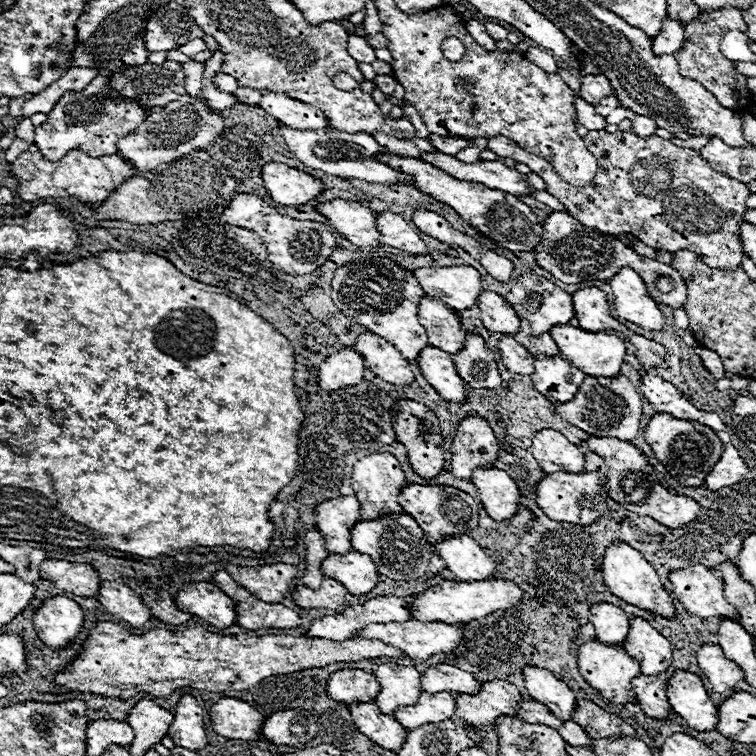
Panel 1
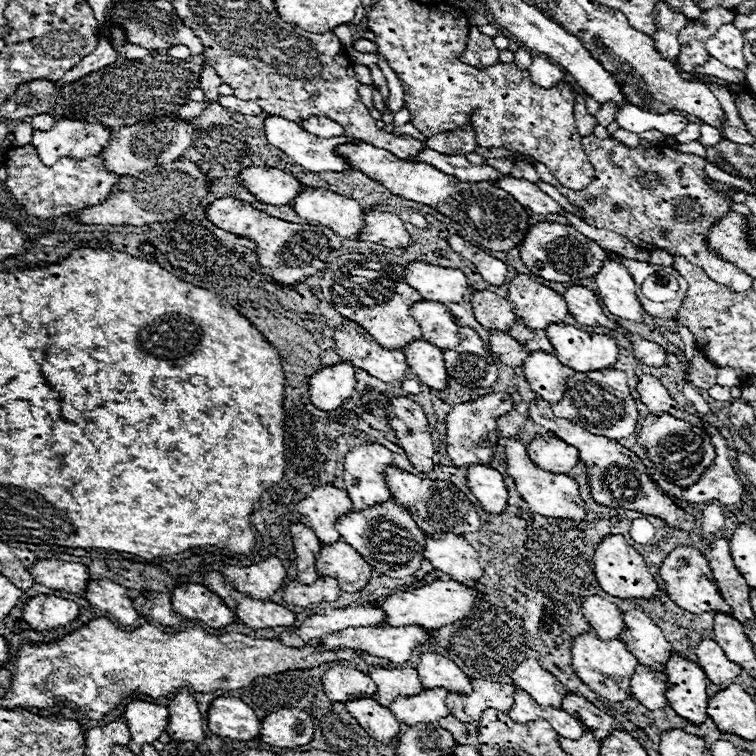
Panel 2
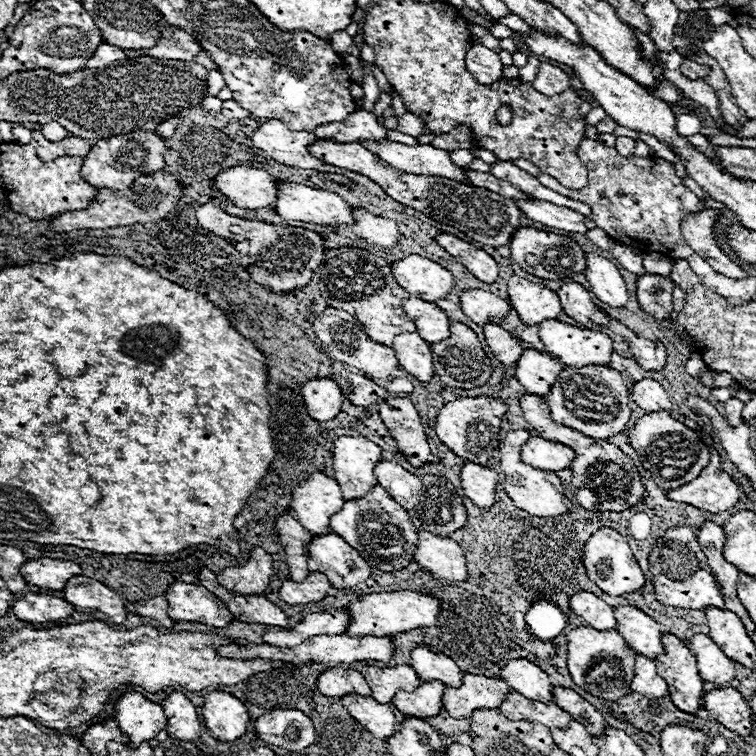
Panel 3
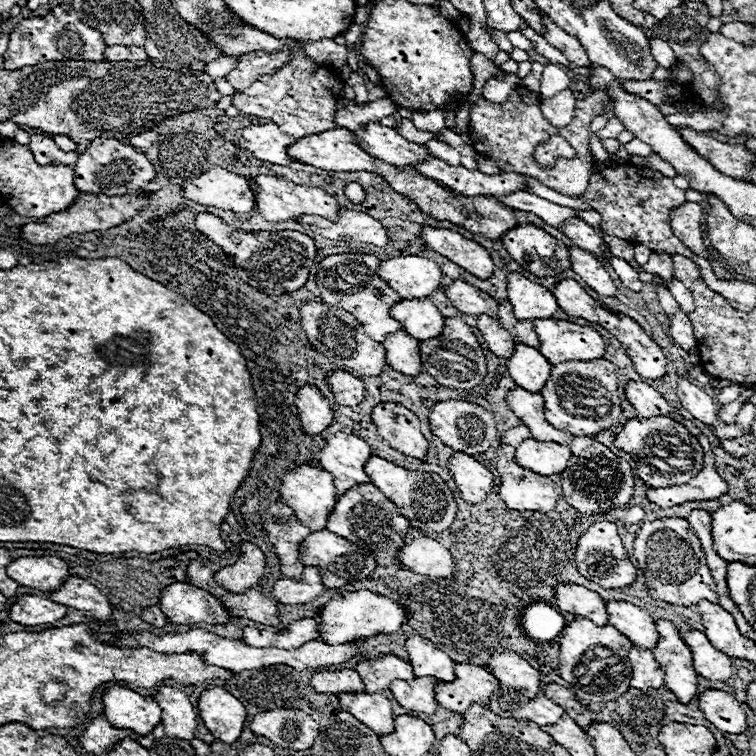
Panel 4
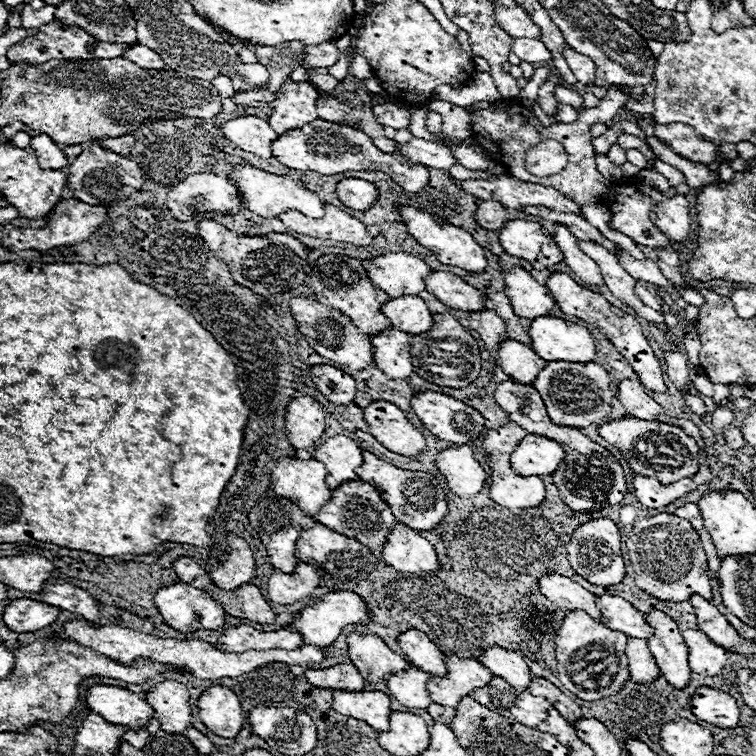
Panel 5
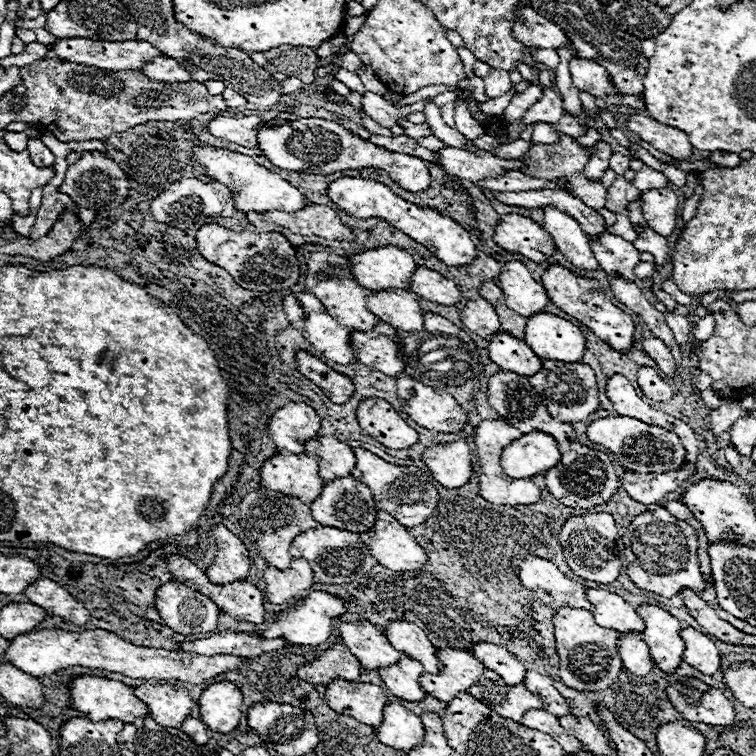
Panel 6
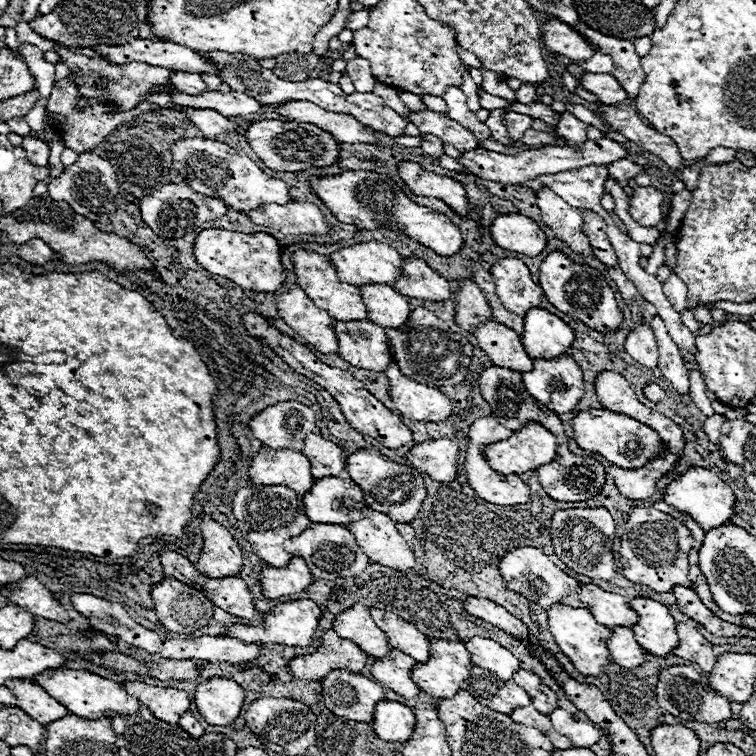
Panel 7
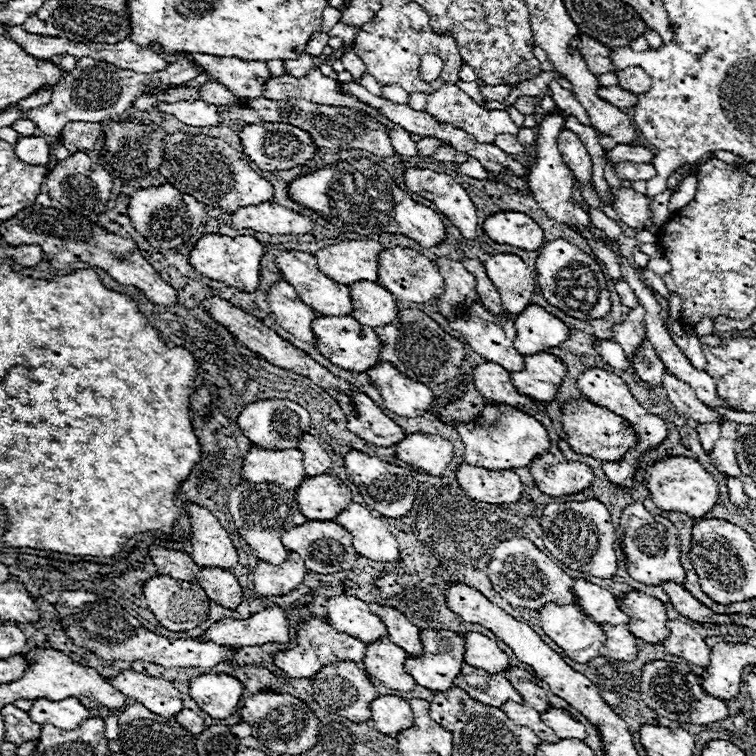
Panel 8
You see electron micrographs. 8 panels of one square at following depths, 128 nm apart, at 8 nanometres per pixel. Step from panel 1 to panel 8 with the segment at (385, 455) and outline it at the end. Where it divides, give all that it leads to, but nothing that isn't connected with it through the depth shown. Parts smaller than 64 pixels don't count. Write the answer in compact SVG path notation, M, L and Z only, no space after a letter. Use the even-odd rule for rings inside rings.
M304 434L298 450L304 454L304 472L306 476L316 476L316 474L326 474L332 466L332 460L328 458L326 450L318 444L318 440L312 434Z

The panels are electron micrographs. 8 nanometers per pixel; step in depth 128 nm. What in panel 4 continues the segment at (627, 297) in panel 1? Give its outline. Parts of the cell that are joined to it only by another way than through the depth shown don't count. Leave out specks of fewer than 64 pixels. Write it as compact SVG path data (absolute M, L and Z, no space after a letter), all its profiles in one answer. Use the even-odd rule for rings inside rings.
M568 246L570 250L570 262L572 262L572 270L598 294L602 296L616 296L616 282L612 280L610 272L606 268L602 268L602 264L590 256L588 252L582 252L580 248Z

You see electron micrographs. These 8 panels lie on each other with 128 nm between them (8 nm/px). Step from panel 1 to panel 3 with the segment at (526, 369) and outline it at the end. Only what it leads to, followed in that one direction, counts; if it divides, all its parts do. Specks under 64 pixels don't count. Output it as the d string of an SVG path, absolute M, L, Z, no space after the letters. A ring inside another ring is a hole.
M486 324L484 326L486 344L490 346L492 354L506 366L514 366L518 358L522 356L522 346L498 324Z

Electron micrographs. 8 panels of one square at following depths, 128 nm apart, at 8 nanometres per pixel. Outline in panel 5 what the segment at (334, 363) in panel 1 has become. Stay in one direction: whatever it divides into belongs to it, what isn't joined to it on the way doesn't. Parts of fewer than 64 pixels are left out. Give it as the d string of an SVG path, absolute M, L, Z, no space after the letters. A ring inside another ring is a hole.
M310 396L294 398L286 406L284 416L284 434L296 450L314 446L326 428L324 412L320 404Z

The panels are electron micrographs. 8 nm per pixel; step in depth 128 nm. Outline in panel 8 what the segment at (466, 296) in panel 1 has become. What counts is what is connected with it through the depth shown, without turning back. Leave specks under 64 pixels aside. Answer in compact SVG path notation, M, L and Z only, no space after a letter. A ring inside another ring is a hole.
M344 240L324 246L314 258L326 276L340 284L352 284L354 280L378 280L378 252L382 246L376 240Z

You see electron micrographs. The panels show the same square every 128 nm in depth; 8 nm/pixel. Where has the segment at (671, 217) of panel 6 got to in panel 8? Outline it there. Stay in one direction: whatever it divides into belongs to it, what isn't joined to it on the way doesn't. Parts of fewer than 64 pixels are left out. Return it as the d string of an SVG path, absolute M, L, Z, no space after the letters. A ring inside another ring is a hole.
M612 188L610 192L614 194L614 202L610 204L620 220L632 228L642 228L650 220L650 200L646 196L640 196L632 188Z

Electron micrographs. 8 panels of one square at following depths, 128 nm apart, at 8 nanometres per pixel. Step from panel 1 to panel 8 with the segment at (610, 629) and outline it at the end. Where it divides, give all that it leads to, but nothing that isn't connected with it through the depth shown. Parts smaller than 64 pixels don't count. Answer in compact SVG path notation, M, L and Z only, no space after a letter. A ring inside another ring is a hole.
M518 536L510 538L506 542L500 542L496 550L492 552L488 564L486 564L486 576L492 584L492 588L498 592L500 598L504 598L510 606L522 606L530 610L540 610L548 602L554 604L574 604L576 598L572 594L572 578L556 566L554 560L550 560L546 554L542 554L528 538Z

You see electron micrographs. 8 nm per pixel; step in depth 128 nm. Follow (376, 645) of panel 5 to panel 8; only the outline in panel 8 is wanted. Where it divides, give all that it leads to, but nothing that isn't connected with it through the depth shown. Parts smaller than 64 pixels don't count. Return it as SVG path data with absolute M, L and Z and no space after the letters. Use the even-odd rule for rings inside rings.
M334 596L326 602L326 620L334 630L350 634L364 644L372 644L374 640L384 638L386 626L378 616L368 610L368 604L356 596Z

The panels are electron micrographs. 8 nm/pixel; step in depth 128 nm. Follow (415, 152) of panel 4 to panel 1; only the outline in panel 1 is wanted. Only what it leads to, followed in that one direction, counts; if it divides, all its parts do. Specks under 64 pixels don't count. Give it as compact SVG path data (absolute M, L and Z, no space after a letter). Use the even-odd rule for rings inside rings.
M268 92L260 100L260 108L264 108L278 122L294 130L318 130L318 128L330 126L322 110L310 108L308 104L298 104L298 100L290 100L288 96L282 96L282 94Z

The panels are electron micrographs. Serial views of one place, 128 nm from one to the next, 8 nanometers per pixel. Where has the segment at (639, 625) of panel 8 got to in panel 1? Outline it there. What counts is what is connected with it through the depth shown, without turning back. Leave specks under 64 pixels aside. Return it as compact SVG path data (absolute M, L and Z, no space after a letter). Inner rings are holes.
M676 670L668 680L666 696L670 700L672 710L680 714L690 724L690 728L698 732L716 728L718 724L716 704L706 694L700 676L686 670Z

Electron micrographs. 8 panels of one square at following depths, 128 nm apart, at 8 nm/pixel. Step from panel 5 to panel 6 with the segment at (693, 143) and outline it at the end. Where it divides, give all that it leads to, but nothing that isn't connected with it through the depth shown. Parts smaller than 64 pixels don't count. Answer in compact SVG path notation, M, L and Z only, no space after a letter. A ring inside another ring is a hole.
M630 114L624 128L640 140L652 144L658 152L668 154L676 160L692 156L692 146L688 144L688 136L684 132L678 132L676 128L666 128L664 124L658 124L644 114Z

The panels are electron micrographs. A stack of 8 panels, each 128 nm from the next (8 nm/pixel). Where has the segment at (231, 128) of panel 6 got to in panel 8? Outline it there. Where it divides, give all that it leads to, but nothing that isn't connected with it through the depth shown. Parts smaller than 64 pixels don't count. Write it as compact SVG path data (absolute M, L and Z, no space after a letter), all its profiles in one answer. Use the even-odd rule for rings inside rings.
M174 102L174 104L158 104L160 112L172 114L176 120L188 124L188 126L216 126L218 124L218 108L208 102Z

